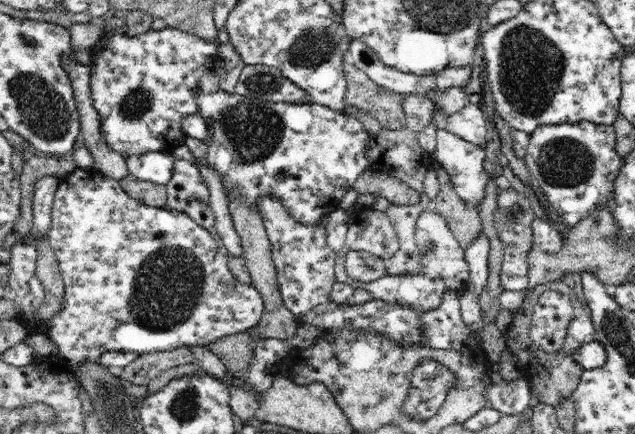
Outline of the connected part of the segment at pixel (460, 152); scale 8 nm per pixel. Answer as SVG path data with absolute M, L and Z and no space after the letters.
M440 128L437 129L436 141L435 158L440 163L440 167L448 172L453 189L465 203L479 207L485 197L486 182L489 179L483 166L487 159L485 147L474 145L456 134Z

